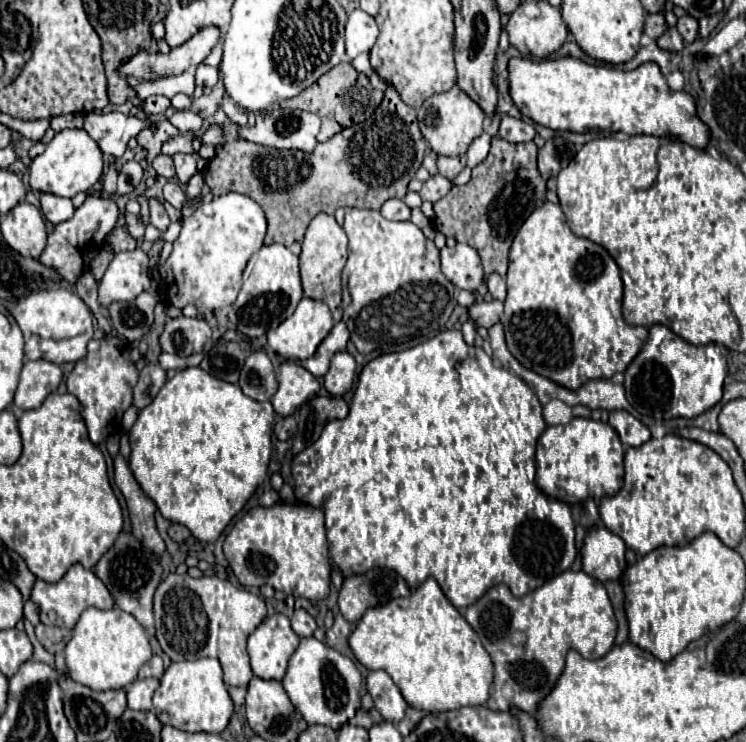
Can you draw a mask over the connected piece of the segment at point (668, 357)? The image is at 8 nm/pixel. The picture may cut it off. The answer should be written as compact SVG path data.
M652 325L650 335L642 351L628 365L624 373L626 399L640 413L664 419L674 417L698 417L722 399L722 383L728 374L728 365L722 349L714 343L692 345L678 337L664 325Z

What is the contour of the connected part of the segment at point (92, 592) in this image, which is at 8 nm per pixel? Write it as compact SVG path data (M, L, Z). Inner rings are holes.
M78 563L72 565L68 569L68 573L58 583L46 583L46 581L40 581L38 579L34 583L34 587L32 587L30 599L38 605L42 623L60 625L60 627L68 627L68 629L72 629L76 625L76 621L80 619L80 615L82 615L84 609L88 609L88 607L110 609L114 605L112 595L108 593L108 589L104 587L104 583L94 575L94 571L92 569L84 569ZM50 615L54 615L54 619Z

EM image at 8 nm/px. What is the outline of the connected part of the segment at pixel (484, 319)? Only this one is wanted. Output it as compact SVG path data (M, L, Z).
M490 301L490 303L474 303L468 307L470 321L474 321L476 327L490 329L500 321L500 315L504 313L504 305L500 301Z

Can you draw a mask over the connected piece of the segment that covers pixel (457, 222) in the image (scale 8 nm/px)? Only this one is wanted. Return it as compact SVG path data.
M500 137L492 139L486 161L472 169L472 179L434 203L434 227L444 237L454 237L458 243L474 247L482 259L484 281L492 273L506 275L508 251L516 231L528 215L546 201L546 181L536 167L538 147L534 143L506 143Z

